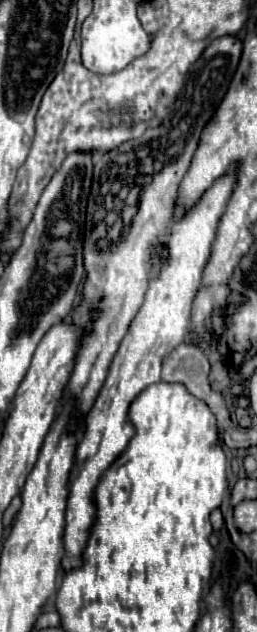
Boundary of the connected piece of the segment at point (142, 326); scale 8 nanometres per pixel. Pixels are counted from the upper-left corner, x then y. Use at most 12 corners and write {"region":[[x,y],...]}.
{"region":[[229,167],[171,227],[167,255],[85,417],[65,557],[81,565],[93,489],[133,437],[131,401],[183,343]]}

